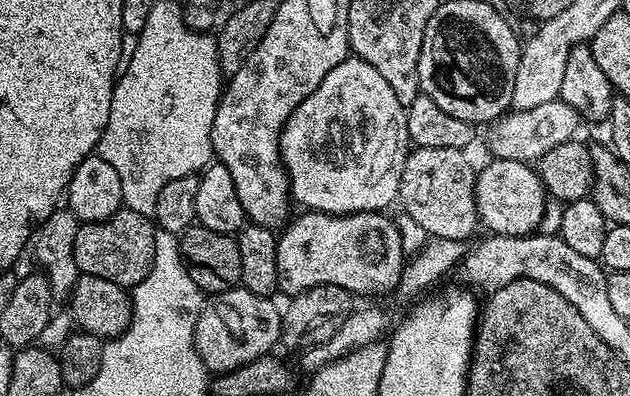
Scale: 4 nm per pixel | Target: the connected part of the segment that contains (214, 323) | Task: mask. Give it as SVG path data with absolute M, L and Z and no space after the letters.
M235 287L205 302L194 328L194 346L211 374L227 373L252 359L267 356L282 335L282 313L268 297Z

